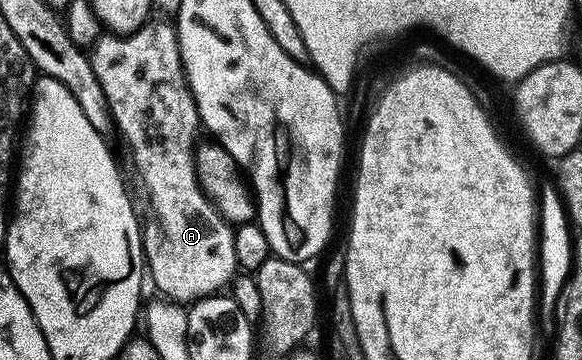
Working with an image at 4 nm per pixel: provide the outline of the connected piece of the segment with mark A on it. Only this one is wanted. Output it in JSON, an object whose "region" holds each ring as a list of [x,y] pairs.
{"region":[[[152,21],[127,37],[101,34],[94,44],[90,60],[108,98],[115,124],[132,145],[138,163],[148,175],[154,189],[152,203],[156,213],[156,235],[160,235],[156,243],[160,243],[160,250],[154,252],[146,261],[151,280],[153,277],[165,290],[165,294],[178,301],[195,301],[223,292],[232,273],[236,273],[238,269],[234,257],[234,231],[228,221],[221,218],[220,212],[205,195],[196,177],[192,137],[196,127],[198,131],[200,114],[196,111],[196,98],[188,88],[188,79],[184,75],[175,26],[171,22]]]}

